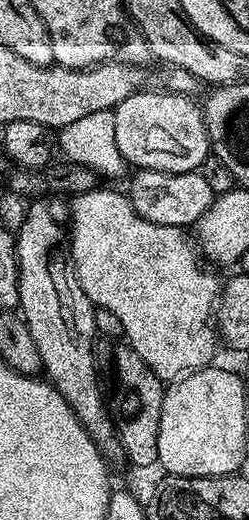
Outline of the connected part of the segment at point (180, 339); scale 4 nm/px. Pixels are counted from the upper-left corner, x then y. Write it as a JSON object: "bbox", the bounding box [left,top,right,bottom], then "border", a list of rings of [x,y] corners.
{"bbox":[69,187,221,383],"border":[[[96,187],[88,193],[78,194],[72,201],[75,202],[71,205],[71,225],[69,221],[71,262],[91,304],[113,311],[113,315],[121,319],[126,344],[141,355],[160,381],[174,383],[198,369],[208,368],[214,362],[211,360],[215,357],[215,341],[217,345],[213,318],[219,304],[221,281],[210,273],[212,270],[205,264],[196,242],[188,234],[187,238],[180,226],[141,219],[126,192],[114,193],[111,189]]]}

